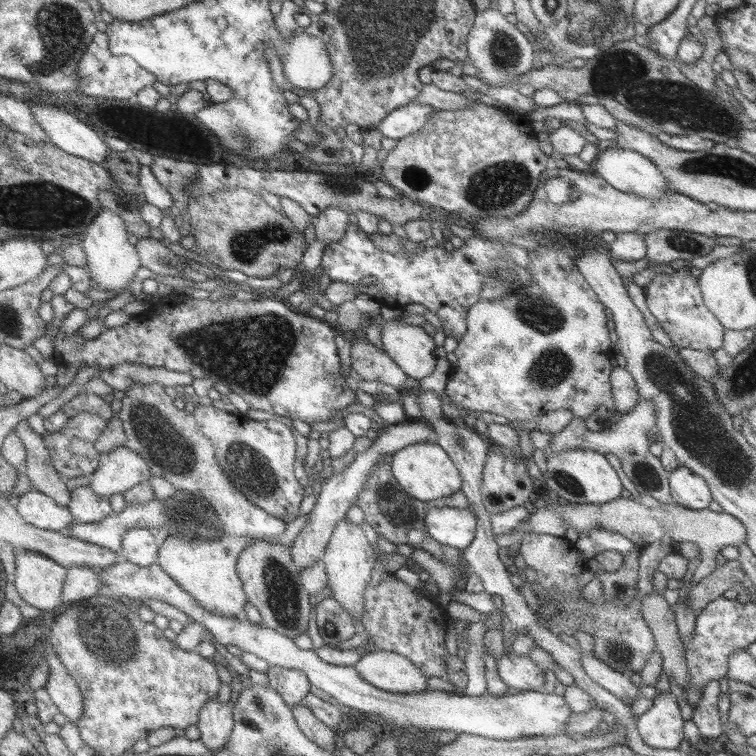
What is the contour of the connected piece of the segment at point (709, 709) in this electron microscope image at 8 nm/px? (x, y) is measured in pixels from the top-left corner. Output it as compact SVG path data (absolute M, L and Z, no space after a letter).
M710 680L706 686L703 686L701 699L693 708L692 722L696 724L702 737L718 737L723 738L723 728L720 720L720 713L718 713L718 696L722 693L720 691L720 680Z

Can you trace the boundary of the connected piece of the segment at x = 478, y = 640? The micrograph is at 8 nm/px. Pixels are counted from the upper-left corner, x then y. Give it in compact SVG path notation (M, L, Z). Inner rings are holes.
M485 621L470 623L469 627L470 647L466 650L464 663L467 672L467 685L462 694L470 696L483 695L487 688L484 667L484 633L486 632Z

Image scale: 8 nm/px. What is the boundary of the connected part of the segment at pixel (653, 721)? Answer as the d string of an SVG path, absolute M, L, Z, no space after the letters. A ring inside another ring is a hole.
M653 692L654 705L637 717L637 731L642 740L655 749L679 749L683 744L684 719L672 693Z

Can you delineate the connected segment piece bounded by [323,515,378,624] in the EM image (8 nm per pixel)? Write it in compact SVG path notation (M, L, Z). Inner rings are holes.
M347 515L340 520L335 532L328 543L327 553L323 561L327 564L328 586L332 588L334 598L344 607L355 620L361 623L361 614L364 606L364 591L369 584L378 554L376 547L372 546L362 531L360 524L352 521Z

